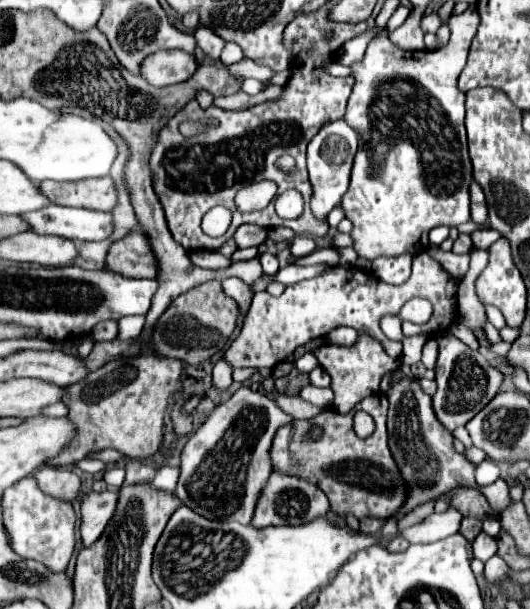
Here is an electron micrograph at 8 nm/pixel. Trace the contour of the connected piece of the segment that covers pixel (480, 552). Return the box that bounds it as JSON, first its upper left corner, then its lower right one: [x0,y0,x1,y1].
[473,531,497,563]

